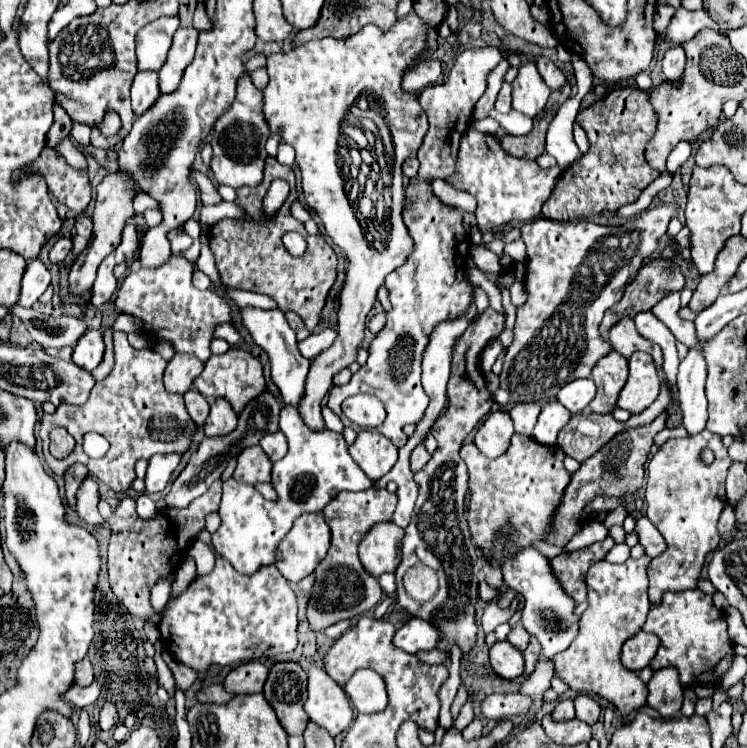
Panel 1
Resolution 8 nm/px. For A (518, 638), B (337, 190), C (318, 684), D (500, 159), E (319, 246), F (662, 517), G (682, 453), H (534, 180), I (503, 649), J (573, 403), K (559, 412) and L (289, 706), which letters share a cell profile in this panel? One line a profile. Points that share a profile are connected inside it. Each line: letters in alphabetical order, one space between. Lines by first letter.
A
B
C
D H
E
F G
I
J
K
L

